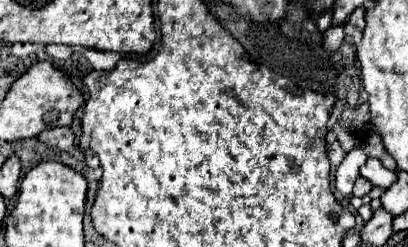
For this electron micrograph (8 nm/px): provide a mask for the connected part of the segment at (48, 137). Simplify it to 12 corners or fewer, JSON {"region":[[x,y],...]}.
{"region":[[49,128],[37,136],[47,146],[71,152],[71,128]]}

